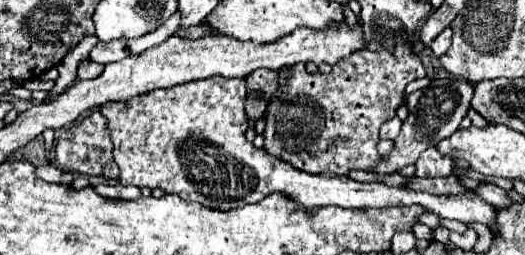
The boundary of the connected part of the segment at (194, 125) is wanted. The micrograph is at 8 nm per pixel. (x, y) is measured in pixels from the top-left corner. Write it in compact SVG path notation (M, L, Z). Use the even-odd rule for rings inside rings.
M211 76L207 80L133 96L125 102L103 104L101 112L109 120L115 162L121 170L119 182L137 188L161 188L165 194L179 194L183 200L201 202L207 208L219 210L239 208L259 202L273 192L283 192L307 208L391 208L401 204L421 204L429 212L447 220L459 220L465 224L481 222L489 230L497 228L497 210L471 192L457 196L431 196L427 192L389 188L379 182L361 184L349 176L337 176L331 172L309 174L267 154L263 148L255 148L245 138L245 130L249 128L245 94L243 80ZM185 160L191 160L191 168L205 168L203 174L189 174Z

